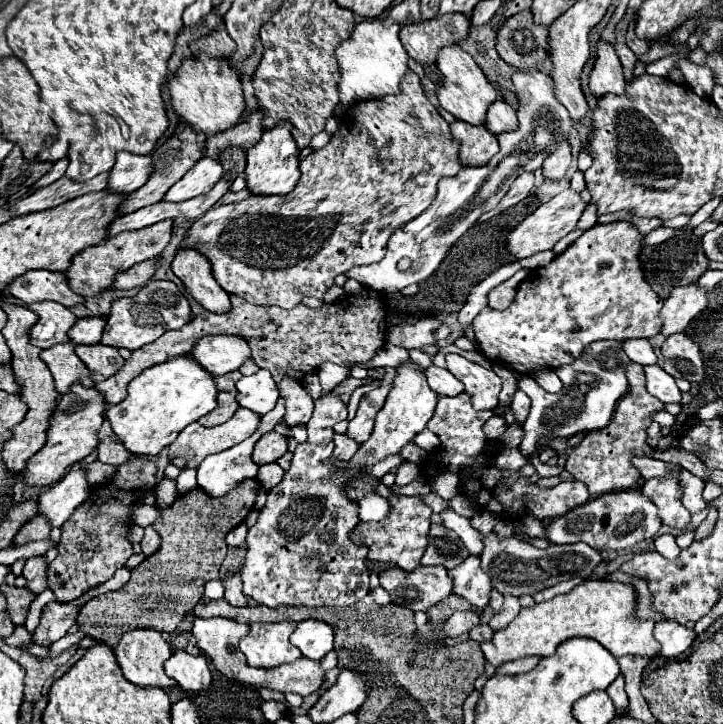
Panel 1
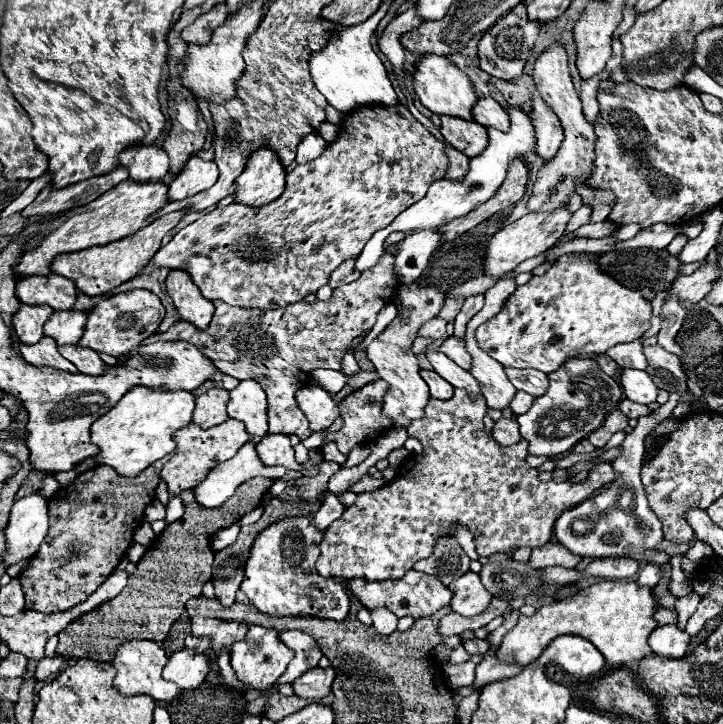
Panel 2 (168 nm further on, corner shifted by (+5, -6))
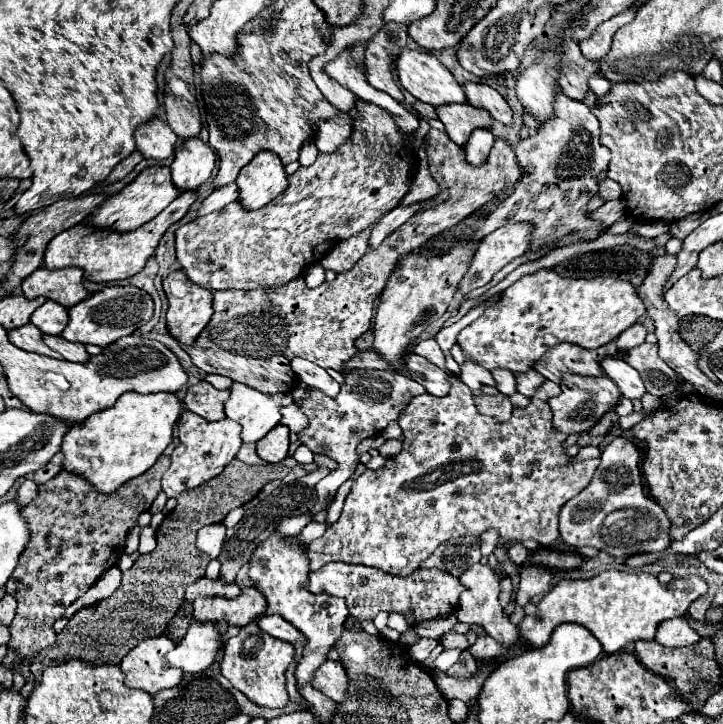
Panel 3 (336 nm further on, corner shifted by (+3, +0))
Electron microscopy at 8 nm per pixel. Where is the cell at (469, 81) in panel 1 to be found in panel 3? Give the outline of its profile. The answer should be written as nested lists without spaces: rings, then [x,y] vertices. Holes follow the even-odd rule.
[[[404,50],[398,60],[394,62],[394,70],[396,70],[396,76],[398,76],[398,84],[408,90],[416,100],[420,102],[426,102],[426,104],[432,104],[434,108],[440,106],[440,104],[462,104],[466,102],[466,96],[464,96],[464,90],[462,86],[454,80],[454,76],[450,74],[448,68],[442,66],[442,62],[424,52],[424,50]]]

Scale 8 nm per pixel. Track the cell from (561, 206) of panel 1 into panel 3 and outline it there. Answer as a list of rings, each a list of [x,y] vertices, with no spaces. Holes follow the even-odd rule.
[[[508,222],[506,226],[488,234],[480,242],[474,260],[468,272],[464,274],[458,290],[462,294],[468,294],[478,286],[488,284],[498,270],[502,270],[508,262],[512,262],[514,258],[522,256],[528,250],[530,234],[532,234],[532,226],[518,224],[518,222]]]

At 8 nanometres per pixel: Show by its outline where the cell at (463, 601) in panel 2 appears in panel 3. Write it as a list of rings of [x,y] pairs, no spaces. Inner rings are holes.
[[[474,564],[470,566],[462,576],[460,582],[464,582],[466,590],[460,596],[460,602],[454,610],[458,622],[468,622],[468,624],[478,624],[486,630],[488,636],[496,638],[502,646],[506,648],[514,648],[518,644],[518,628],[510,622],[510,618],[506,618],[506,614],[502,612],[502,606],[498,604],[498,594],[500,594],[500,576],[488,566],[488,564]]]

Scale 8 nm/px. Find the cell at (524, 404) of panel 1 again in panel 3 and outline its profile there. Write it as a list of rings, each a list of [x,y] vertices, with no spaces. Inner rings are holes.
[[[534,368],[526,370],[526,372],[516,372],[516,390],[528,398],[532,398],[532,394],[536,392],[536,386],[540,386],[540,382],[544,382],[544,376],[540,372],[536,372]]]

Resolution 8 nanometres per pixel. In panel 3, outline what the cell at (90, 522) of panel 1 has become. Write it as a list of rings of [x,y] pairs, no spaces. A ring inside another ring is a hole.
[[[162,454],[156,464],[140,474],[140,478],[134,478],[132,482],[126,482],[116,490],[116,494],[96,494],[94,490],[88,490],[88,484],[74,474],[58,472],[54,478],[38,486],[36,498],[24,506],[22,516],[28,522],[30,528],[30,542],[24,548],[24,554],[20,554],[20,562],[16,570],[12,572],[12,578],[6,582],[6,592],[12,594],[18,602],[16,616],[10,624],[10,640],[8,640],[8,652],[2,664],[10,670],[20,670],[26,678],[30,676],[30,664],[28,660],[36,654],[36,650],[42,650],[56,642],[56,632],[52,628],[54,620],[58,620],[64,610],[80,598],[108,568],[112,568],[118,558],[124,554],[124,540],[132,526],[136,526],[136,520],[142,512],[150,508],[156,494],[160,492],[160,480],[162,474],[168,470],[170,458]]]

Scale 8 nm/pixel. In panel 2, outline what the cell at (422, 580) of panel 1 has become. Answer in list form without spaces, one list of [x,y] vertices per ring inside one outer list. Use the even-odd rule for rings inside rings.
[[[410,570],[406,572],[404,578],[400,580],[382,580],[382,582],[368,582],[368,580],[350,580],[348,588],[360,598],[360,602],[372,610],[378,606],[388,608],[392,614],[396,614],[398,618],[402,616],[412,616],[412,618],[424,618],[434,614],[438,608],[450,604],[452,592],[432,574],[424,574],[424,572],[416,572]]]

